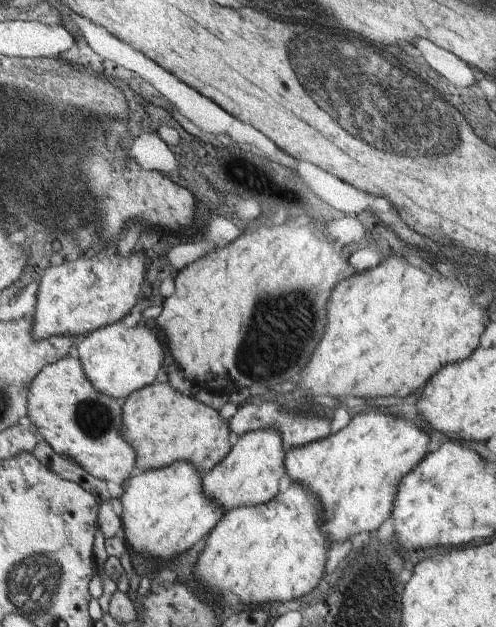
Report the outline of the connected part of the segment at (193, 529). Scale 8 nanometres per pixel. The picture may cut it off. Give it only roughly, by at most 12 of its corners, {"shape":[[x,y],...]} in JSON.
{"shape":[[178,462],[131,476],[128,552],[170,563],[221,520]]}

